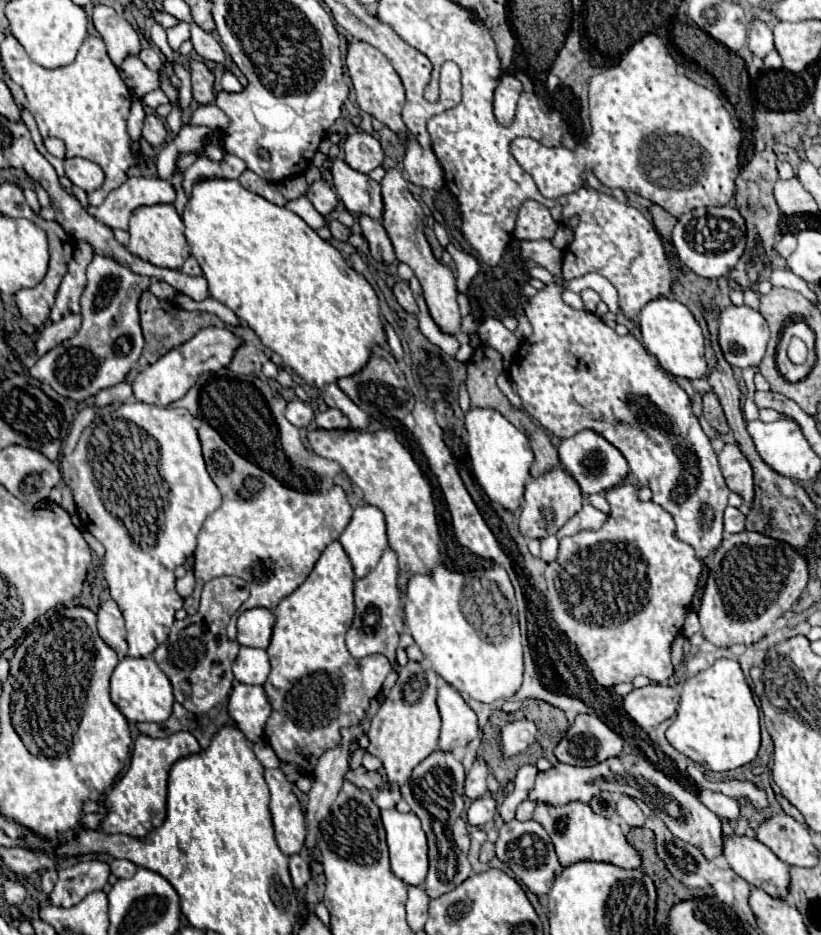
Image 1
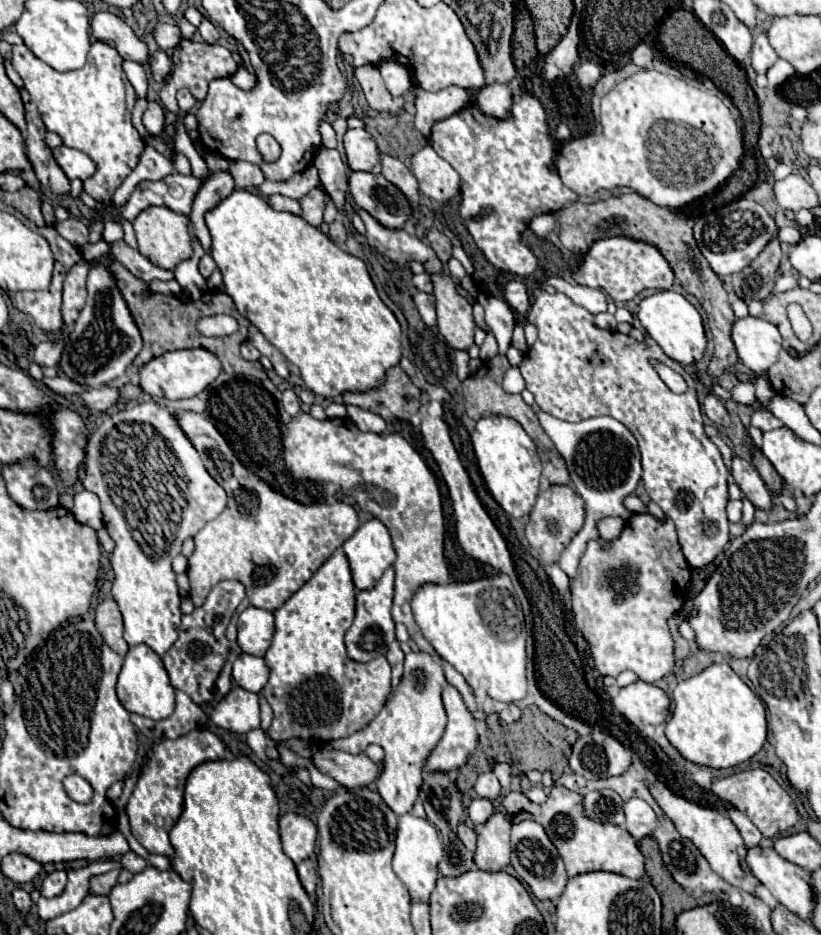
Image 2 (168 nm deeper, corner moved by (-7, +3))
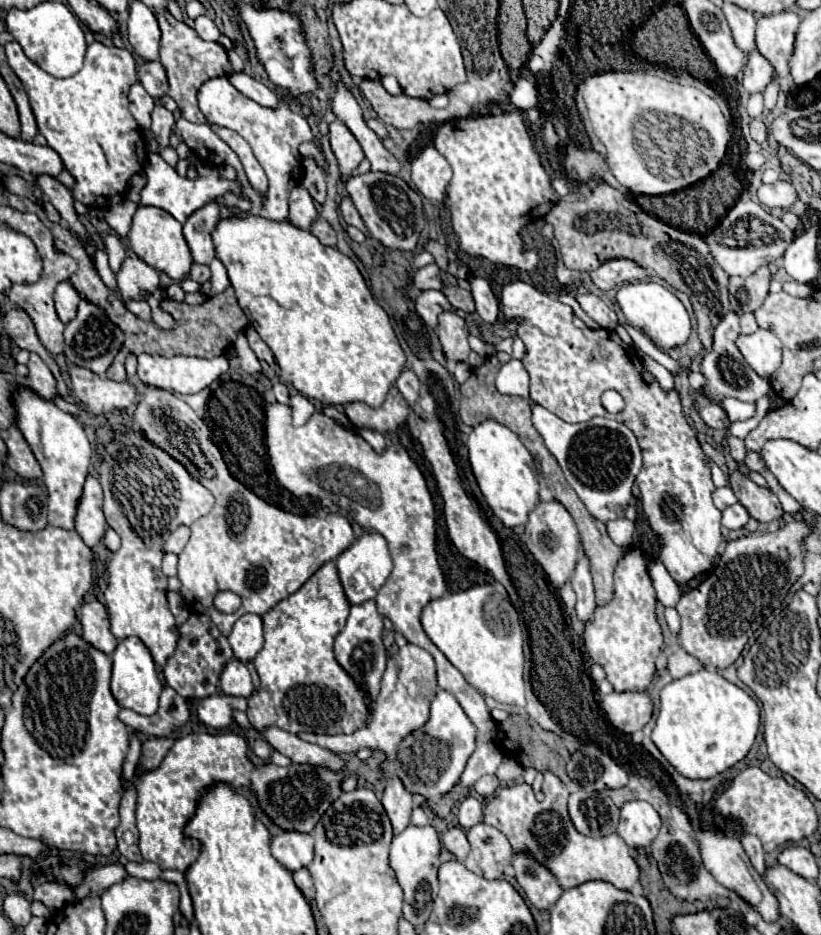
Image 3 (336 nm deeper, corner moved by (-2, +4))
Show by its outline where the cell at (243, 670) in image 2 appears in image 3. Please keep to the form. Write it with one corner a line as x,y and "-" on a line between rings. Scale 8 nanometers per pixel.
232,659
226,663
222,675
220,675
220,689
224,695
230,697
250,697
254,693
252,675
246,669
246,665
238,659

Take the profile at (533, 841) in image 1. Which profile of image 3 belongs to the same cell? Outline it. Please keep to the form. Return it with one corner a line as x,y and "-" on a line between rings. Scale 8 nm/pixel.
518,853
514,855
512,863
516,869
516,881
536,909
546,911
560,899
562,887
546,867
536,863
536,859
526,853

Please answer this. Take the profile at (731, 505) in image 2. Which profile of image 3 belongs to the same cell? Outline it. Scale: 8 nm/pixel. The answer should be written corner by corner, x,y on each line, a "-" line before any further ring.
720,487
720,489
714,489
712,499
714,499
714,505
716,505
720,511
724,511
726,507
730,507
732,503
736,503
736,501
738,501
738,499
736,499
736,495
732,493
732,489
730,489
730,487

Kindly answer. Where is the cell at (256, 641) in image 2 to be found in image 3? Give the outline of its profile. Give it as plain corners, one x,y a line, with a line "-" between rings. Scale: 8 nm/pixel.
246,613
236,623
232,633
228,635
228,643
232,647
232,655
238,661
252,661
256,653
264,645
262,637
262,619
258,615

